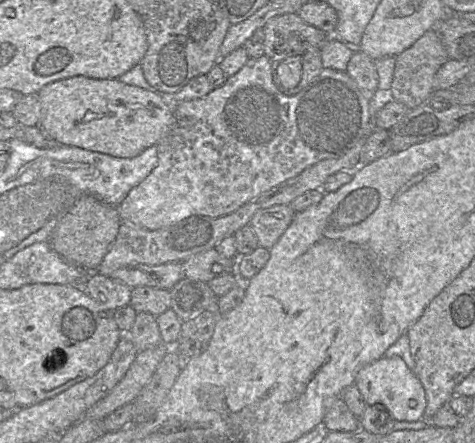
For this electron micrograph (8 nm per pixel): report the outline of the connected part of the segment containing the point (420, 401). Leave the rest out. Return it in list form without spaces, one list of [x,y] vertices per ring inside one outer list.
[[[383,356],[365,365],[358,371],[354,384],[367,405],[383,405],[395,421],[415,422],[424,418],[427,406],[425,389],[414,372],[398,356]]]

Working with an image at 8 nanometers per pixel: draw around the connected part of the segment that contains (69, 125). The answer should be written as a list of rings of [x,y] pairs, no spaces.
[[[73,76],[70,78],[54,81],[43,86],[37,93],[39,100],[39,128],[58,144],[83,148],[89,151],[108,154],[119,158],[134,158],[141,154],[145,149],[158,145],[164,137],[171,131],[175,122],[174,106],[170,103],[172,95],[162,95],[155,90],[146,90],[138,86],[133,86],[115,79],[88,78],[85,76]]]

